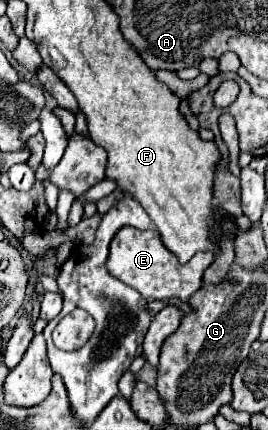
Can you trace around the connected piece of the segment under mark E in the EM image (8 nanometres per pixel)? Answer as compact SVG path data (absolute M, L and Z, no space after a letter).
M131 226L121 228L115 238L111 240L111 252L107 260L107 268L113 276L123 280L127 286L135 288L143 294L147 300L169 300L173 296L181 298L183 302L189 302L191 294L195 294L203 284L203 272L213 264L215 254L213 252L201 252L195 254L187 264L179 264L177 256L171 254L157 230L137 230Z

